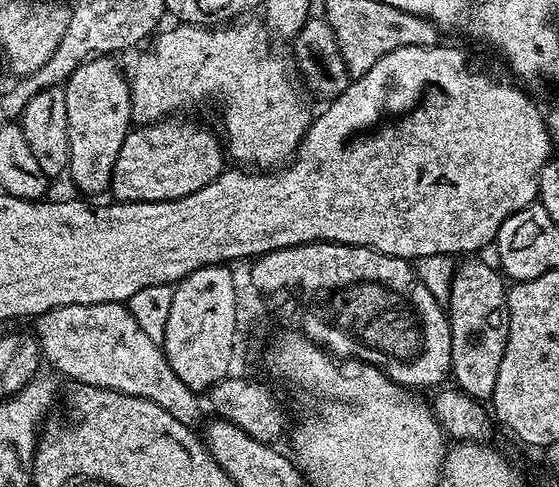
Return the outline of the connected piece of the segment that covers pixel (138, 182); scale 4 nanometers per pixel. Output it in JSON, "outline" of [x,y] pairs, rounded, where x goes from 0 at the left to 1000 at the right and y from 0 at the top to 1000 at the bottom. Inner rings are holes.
{"outline":[[[292,242],[274,255],[242,261],[222,283],[208,341],[200,349],[195,392],[204,394],[202,409],[211,415],[227,411],[320,411],[365,382],[372,382],[401,351],[401,296],[369,263],[354,255],[317,255],[317,244]]]}

